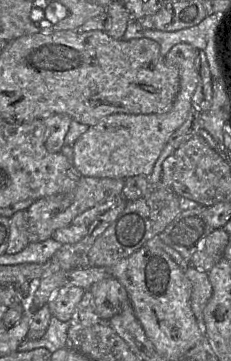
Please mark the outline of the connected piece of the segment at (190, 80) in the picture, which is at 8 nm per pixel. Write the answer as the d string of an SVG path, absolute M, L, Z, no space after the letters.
M187 43L174 45L165 56L167 65L177 69L179 91L172 107L161 114L114 114L89 127L73 144L73 167L81 177L123 179L148 177L170 136L185 122L192 108L192 96L199 82L199 50Z

